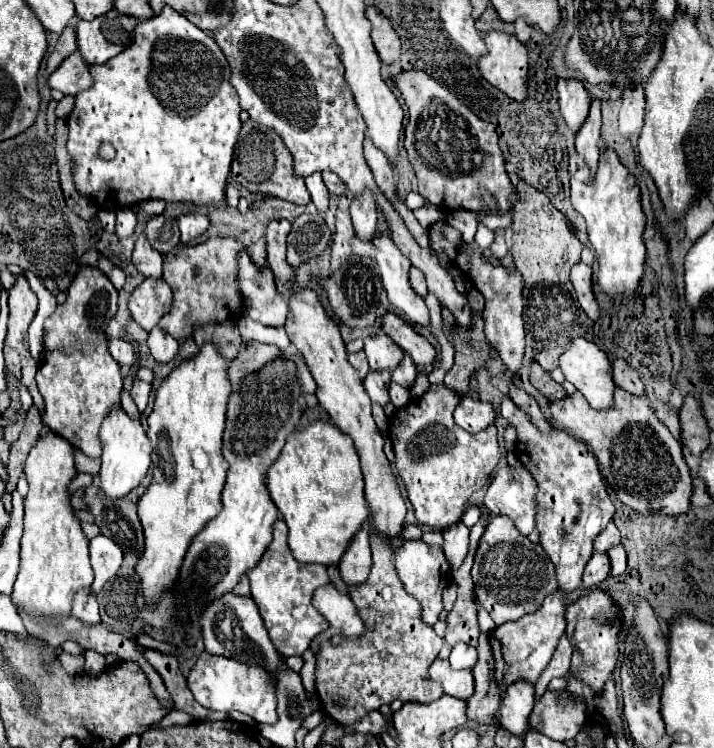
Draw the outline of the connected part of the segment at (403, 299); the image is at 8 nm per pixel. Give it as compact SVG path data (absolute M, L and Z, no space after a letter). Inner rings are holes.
M376 233L370 239L374 247L374 259L380 269L380 277L384 283L384 289L388 293L388 299L392 305L400 309L400 313L406 315L408 321L418 325L428 325L430 315L424 299L416 295L416 291L410 287L408 271L412 267L410 259L396 247L392 241L392 233Z

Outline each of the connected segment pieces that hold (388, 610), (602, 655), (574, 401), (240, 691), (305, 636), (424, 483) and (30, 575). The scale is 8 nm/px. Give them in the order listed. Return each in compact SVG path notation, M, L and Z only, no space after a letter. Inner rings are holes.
M372 533L370 535L372 545L372 571L366 583L360 587L348 587L350 597L358 609L358 615L364 621L364 635L356 639L344 639L340 645L332 645L330 641L324 641L316 653L316 691L318 699L322 703L324 713L340 723L340 725L354 725L370 711L380 709L382 705L390 705L392 701L418 701L418 703L432 703L444 695L444 689L440 683L434 683L428 675L428 667L438 657L442 649L442 637L436 635L432 625L422 621L422 607L416 599L412 599L404 587L400 587L400 579L394 569L394 551L388 547L386 539Z
M600 587L592 589L588 595L572 601L566 609L566 637L570 639L574 653L572 653L572 677L592 691L600 691L604 683L610 679L616 661L618 661L618 607L614 605L614 599L604 593Z
M616 389L616 407L612 411L596 411L588 405L584 395L576 391L550 405L552 421L566 429L576 439L590 445L596 455L608 485L616 497L638 513L666 513L680 515L690 509L692 477L682 457L680 443L672 437L668 427L656 417L644 397Z
M204 651L188 675L188 687L194 695L194 699L206 709L222 711L222 713L240 711L260 723L276 723L278 721L274 677L264 667L258 667L258 665L254 667L254 665L246 665L246 663L240 663L234 659L216 657L216 655L210 655ZM264 715L268 715L266 721L260 719Z
M282 519L274 523L274 539L260 563L248 571L250 577L250 593L256 601L260 615L266 623L266 631L270 641L278 651L284 651L284 657L302 655L312 639L328 629L328 621L320 615L312 605L312 591L328 583L328 573L324 565L302 565L292 557L292 551L286 543L288 527Z
M430 385L422 397L390 417L388 433L394 445L398 473L414 505L418 523L432 529L446 529L458 523L464 513L464 503L474 491L486 485L488 475L500 461L496 427L486 427L476 435L458 427L452 417L458 401L460 395L446 385Z
M48 431L28 453L24 473L30 485L24 501L24 533L20 549L20 571L14 583L12 601L32 615L70 617L72 599L78 589L88 589L94 571L88 557L88 537L70 505L70 483L78 475L74 467L74 447L54 431Z

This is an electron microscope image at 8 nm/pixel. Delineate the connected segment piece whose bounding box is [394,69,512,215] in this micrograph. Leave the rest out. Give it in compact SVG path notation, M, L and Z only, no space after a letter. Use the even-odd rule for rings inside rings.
M400 71L394 77L394 83L408 105L404 149L416 173L418 193L446 211L466 209L482 213L480 191L488 191L498 201L498 215L508 213L512 183L504 169L504 157L494 125L478 119L464 103L460 103L446 87L436 83L424 71ZM416 129L418 143L414 145Z

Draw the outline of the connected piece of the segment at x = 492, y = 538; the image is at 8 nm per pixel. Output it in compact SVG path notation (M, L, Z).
M492 517L490 525L486 527L474 559L472 579L476 601L488 609L496 627L536 611L544 597L558 589L556 573L546 551L540 547L540 543L532 543L528 537L524 537L508 517Z

